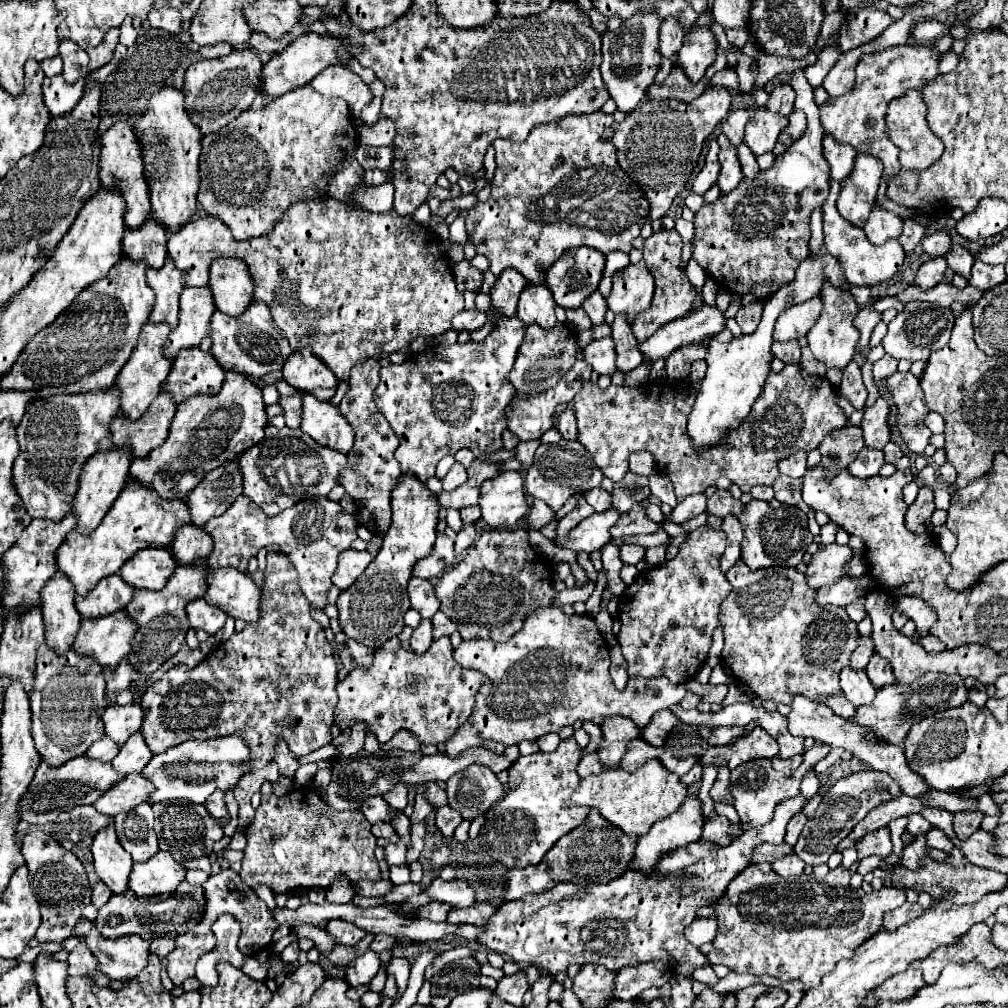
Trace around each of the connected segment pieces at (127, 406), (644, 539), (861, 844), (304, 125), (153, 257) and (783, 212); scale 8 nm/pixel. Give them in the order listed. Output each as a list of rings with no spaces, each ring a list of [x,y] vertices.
[[[146,323],[142,327],[142,335],[134,347],[134,355],[128,359],[126,367],[122,367],[116,379],[116,389],[120,391],[120,413],[118,413],[120,417],[126,415],[128,419],[140,419],[144,411],[150,407],[150,403],[158,397],[160,385],[170,373],[170,363],[172,363],[162,355],[162,345],[168,335],[170,327],[166,323]]]
[[[662,527],[656,533],[650,533],[650,535],[624,535],[624,537],[618,537],[618,539],[610,539],[612,545],[636,543],[636,545],[642,545],[642,547],[656,547],[656,545],[662,545],[666,541],[668,541],[668,535],[662,531]]]
[[[882,827],[876,833],[870,833],[866,837],[862,837],[860,841],[856,841],[858,847],[858,857],[866,857],[866,855],[878,855],[878,857],[888,857],[892,853],[892,841],[890,841],[890,829]]]
[[[310,85],[288,91],[286,95],[270,103],[266,103],[264,95],[258,93],[248,111],[238,115],[226,127],[202,139],[202,183],[198,191],[198,203],[208,215],[218,215],[218,219],[222,219],[226,227],[230,227],[234,239],[244,241],[250,237],[264,235],[272,231],[280,215],[298,201],[316,199],[320,195],[334,197],[338,201],[348,201],[356,187],[366,187],[362,183],[364,169],[354,157],[356,147],[356,125],[344,99],[318,95],[318,91],[314,91]]]
[[[148,219],[140,229],[126,231],[122,239],[122,251],[128,259],[142,259],[148,267],[162,267],[168,257],[166,251],[168,233],[154,219]]]
[[[796,69],[792,73],[790,85],[796,91],[796,111],[804,111],[808,117],[808,129],[802,135],[800,141],[792,143],[786,153],[782,153],[778,159],[780,163],[774,163],[774,169],[760,171],[754,179],[742,179],[742,183],[728,195],[720,195],[714,203],[706,203],[696,211],[694,217],[694,237],[692,237],[692,253],[698,265],[724,289],[730,293],[746,295],[752,293],[756,301],[766,301],[778,287],[794,281],[794,271],[810,255],[808,251],[808,239],[810,239],[810,213],[814,207],[820,207],[830,189],[830,167],[822,155],[822,137],[824,129],[820,125],[818,107],[814,103],[812,87],[806,81],[802,69]]]

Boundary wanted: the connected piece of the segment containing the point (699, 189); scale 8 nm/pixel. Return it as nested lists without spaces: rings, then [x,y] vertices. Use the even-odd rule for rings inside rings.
[[[712,139],[712,141],[710,141],[708,155],[706,155],[706,165],[704,165],[704,169],[698,173],[698,177],[696,177],[696,181],[694,181],[694,193],[704,195],[704,193],[716,183],[718,173],[720,173],[720,163],[718,163],[718,143]]]

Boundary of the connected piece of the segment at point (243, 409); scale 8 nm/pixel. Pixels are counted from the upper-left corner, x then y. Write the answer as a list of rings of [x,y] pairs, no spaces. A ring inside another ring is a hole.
[[[226,371],[224,385],[218,395],[194,395],[186,403],[178,405],[178,411],[170,425],[168,439],[148,457],[132,459],[130,479],[138,479],[138,483],[154,487],[158,495],[162,495],[164,499],[176,499],[178,495],[186,497],[204,479],[206,473],[214,471],[214,467],[220,467],[222,463],[226,463],[226,459],[236,459],[240,453],[258,445],[264,437],[264,427],[266,427],[266,405],[262,401],[262,391],[252,381],[248,381],[246,375],[238,371]]]

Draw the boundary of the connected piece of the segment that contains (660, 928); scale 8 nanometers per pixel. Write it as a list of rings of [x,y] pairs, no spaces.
[[[802,795],[782,801],[774,809],[772,821],[750,827],[728,847],[696,841],[676,849],[660,859],[654,875],[626,871],[626,875],[598,887],[560,883],[550,891],[508,901],[486,921],[478,943],[516,963],[540,965],[560,983],[566,979],[570,963],[592,963],[604,965],[608,971],[618,971],[626,965],[662,961],[674,975],[692,975],[696,967],[708,965],[708,959],[686,941],[684,927],[694,921],[700,907],[716,903],[724,895],[726,885],[748,867],[756,845],[784,843],[788,821],[800,813],[804,805],[806,797]]]

